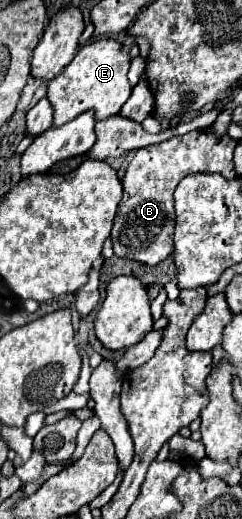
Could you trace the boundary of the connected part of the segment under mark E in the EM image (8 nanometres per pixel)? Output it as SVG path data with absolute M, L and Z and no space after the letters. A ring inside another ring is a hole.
M93 39L83 45L75 59L53 81L49 81L47 97L55 109L53 123L63 125L87 109L95 109L97 121L119 113L131 93L131 83L127 79L129 61L129 49L117 39Z

